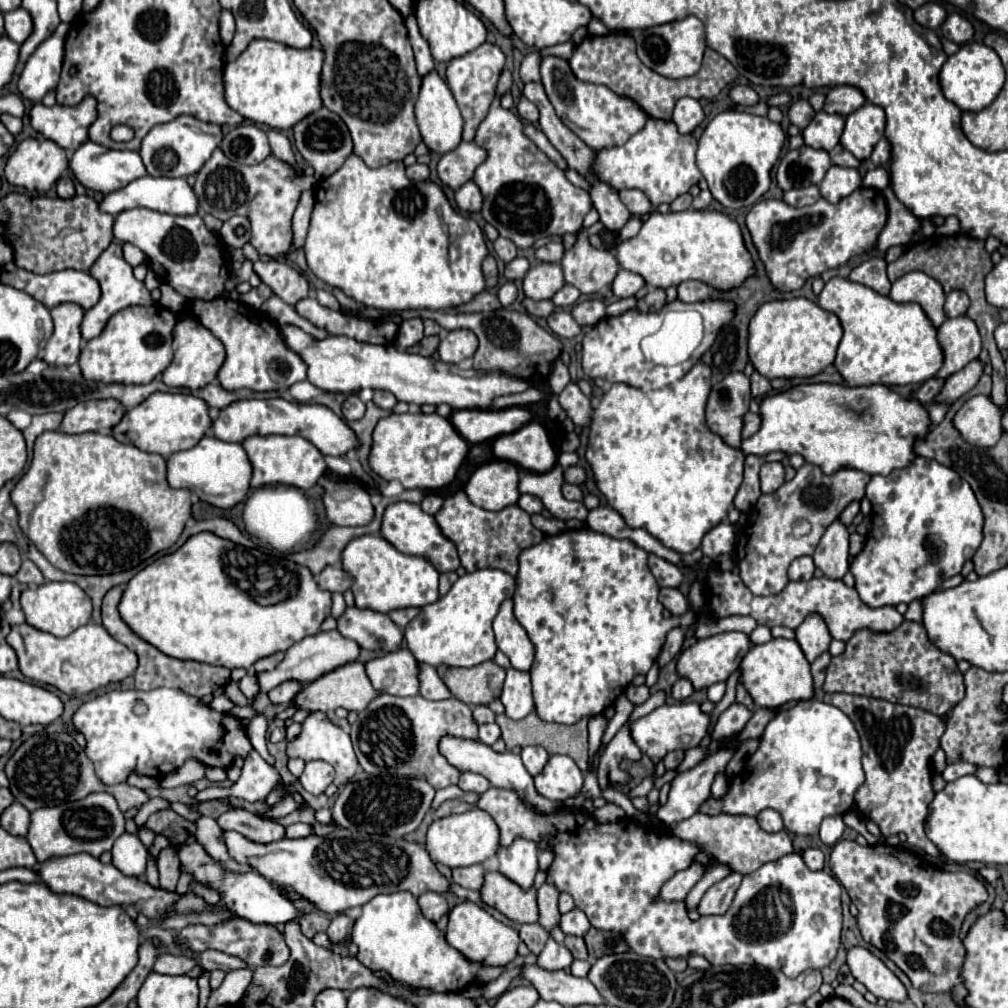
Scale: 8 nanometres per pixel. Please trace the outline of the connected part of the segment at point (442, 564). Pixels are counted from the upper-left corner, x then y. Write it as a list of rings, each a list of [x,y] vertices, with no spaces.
[[[400,501],[400,503],[394,503],[394,505],[388,505],[386,511],[384,511],[384,519],[382,519],[382,537],[386,541],[390,541],[400,553],[406,553],[406,555],[420,555],[420,557],[426,557],[434,563],[434,567],[440,571],[440,573],[446,573],[446,571],[456,571],[460,567],[460,559],[458,559],[458,551],[456,551],[456,545],[444,537],[444,533],[440,531],[436,519],[432,515],[426,515],[420,505],[416,503],[406,503],[406,501]]]

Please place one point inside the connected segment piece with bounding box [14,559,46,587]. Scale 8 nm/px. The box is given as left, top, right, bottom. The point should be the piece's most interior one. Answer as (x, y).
(30, 574)

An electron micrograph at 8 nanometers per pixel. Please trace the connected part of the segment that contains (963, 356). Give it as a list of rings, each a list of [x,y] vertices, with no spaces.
[[[966,315],[946,319],[938,329],[938,339],[944,349],[944,365],[936,375],[940,379],[948,379],[954,371],[960,371],[970,359],[976,359],[982,349],[978,327]]]

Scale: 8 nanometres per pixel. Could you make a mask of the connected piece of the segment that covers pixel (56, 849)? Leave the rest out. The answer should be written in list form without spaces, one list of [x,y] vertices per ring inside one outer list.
[[[90,793],[78,803],[66,803],[62,807],[44,807],[30,815],[28,843],[36,859],[50,859],[50,855],[74,855],[90,853],[100,857],[104,851],[110,851],[114,841],[124,833],[124,813],[118,809],[118,803],[112,795]]]

